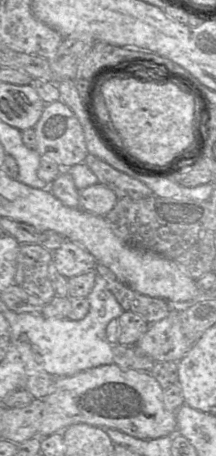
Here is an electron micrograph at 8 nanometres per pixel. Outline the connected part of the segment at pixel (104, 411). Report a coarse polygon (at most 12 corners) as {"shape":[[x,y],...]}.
{"shape":[[150,372],[56,378],[38,437],[79,423],[141,440],[177,434]]}

